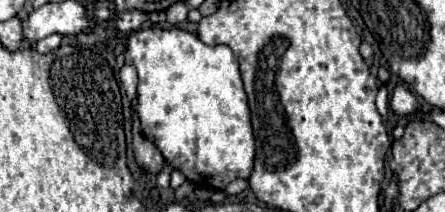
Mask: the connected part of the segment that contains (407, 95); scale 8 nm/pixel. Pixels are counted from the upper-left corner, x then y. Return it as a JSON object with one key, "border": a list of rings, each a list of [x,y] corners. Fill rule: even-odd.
{"border":[[[397,84],[393,88],[389,106],[399,116],[413,116],[413,114],[417,114],[421,110],[421,104],[419,104],[417,96],[403,84]]]}

